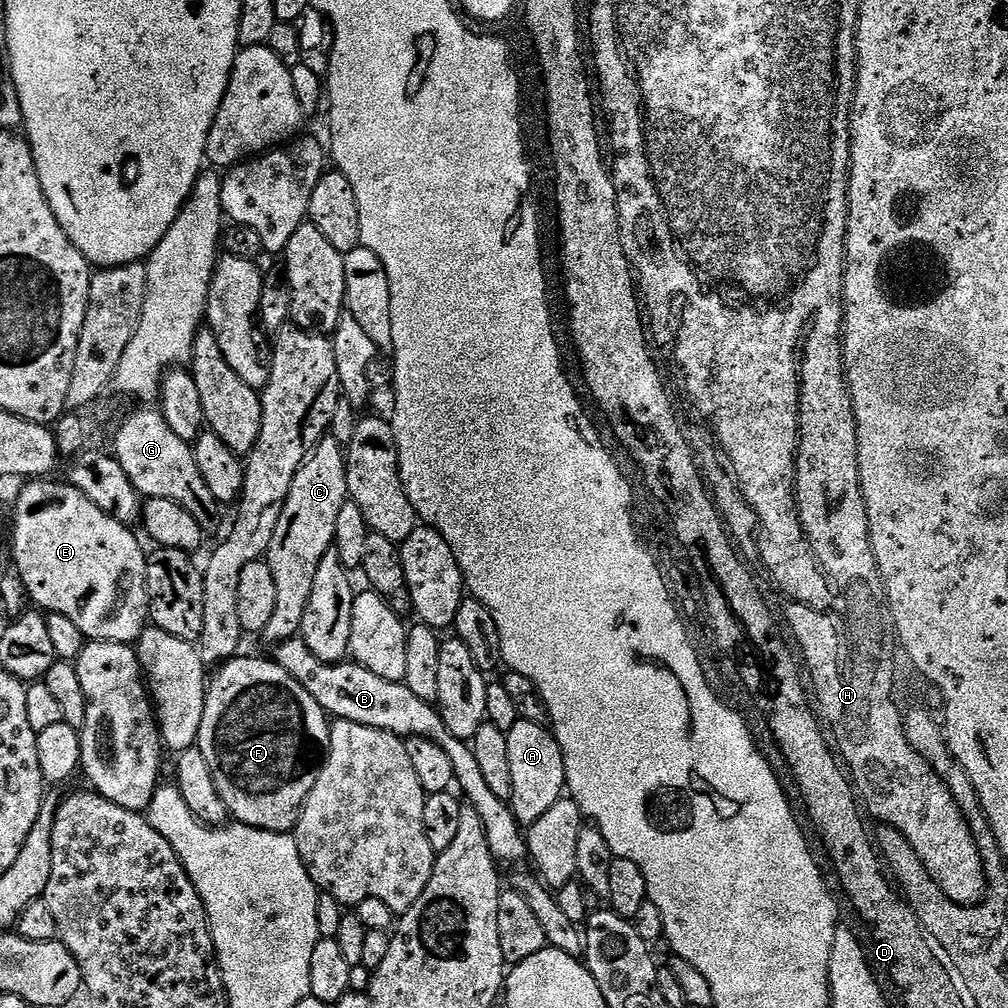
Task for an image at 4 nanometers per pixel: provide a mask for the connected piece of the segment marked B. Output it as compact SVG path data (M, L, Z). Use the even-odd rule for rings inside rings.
M299 638L284 640L275 645L274 663L282 666L290 678L294 678L322 706L329 717L346 722L358 722L358 726L370 726L383 732L389 732L401 738L410 736L427 736L442 750L446 750L456 775L455 787L462 793L463 799L478 812L486 834L486 842L497 861L520 860L528 856L528 841L522 831L522 825L512 813L512 804L493 794L490 786L478 766L478 758L474 758L474 750L467 740L454 738L450 730L446 730L446 722L442 722L439 711L433 705L422 702L414 690L403 683L386 682L386 678L378 678L378 674L370 674L361 664L341 662L323 664Z

